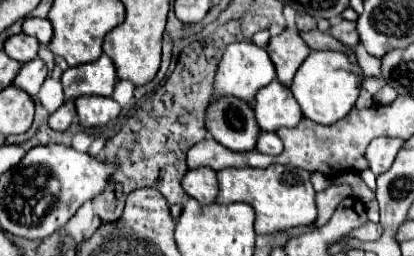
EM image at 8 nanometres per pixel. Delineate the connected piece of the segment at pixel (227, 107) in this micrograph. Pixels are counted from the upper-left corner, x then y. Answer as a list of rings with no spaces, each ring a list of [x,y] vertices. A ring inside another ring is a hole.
[[[220,98],[220,102],[212,102],[206,110],[206,128],[212,132],[212,136],[226,148],[234,152],[250,152],[256,148],[260,126],[254,118],[252,106],[246,102],[238,102],[238,98]]]

